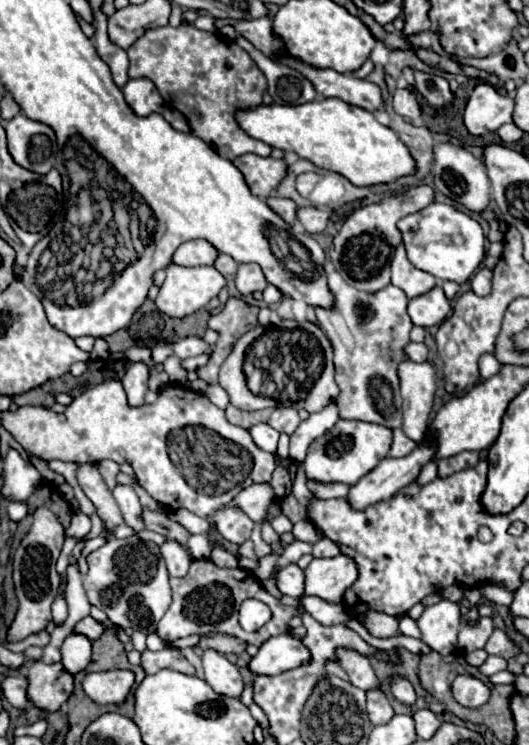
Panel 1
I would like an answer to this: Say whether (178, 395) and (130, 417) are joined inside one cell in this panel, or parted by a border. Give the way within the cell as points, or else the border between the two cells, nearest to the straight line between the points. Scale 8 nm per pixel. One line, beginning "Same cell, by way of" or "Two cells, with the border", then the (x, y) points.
Same cell, by way of (141, 422)

